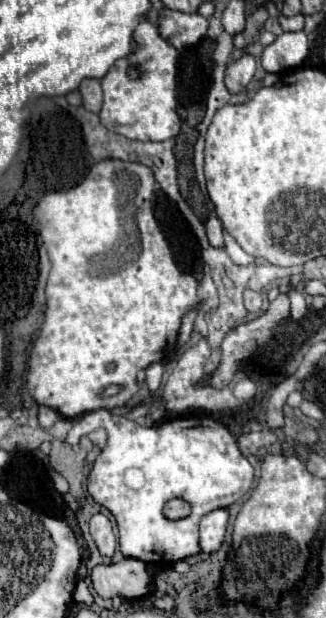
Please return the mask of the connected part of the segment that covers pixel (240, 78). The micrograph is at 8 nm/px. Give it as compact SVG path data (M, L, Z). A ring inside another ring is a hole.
M243 53L237 61L233 61L227 67L227 75L225 75L225 85L229 87L231 93L239 93L247 87L247 83L253 79L255 73L255 57L249 53Z

